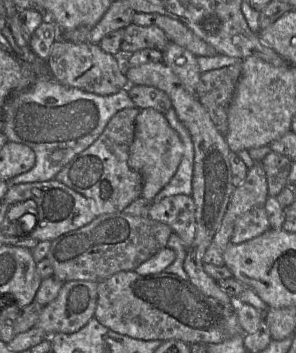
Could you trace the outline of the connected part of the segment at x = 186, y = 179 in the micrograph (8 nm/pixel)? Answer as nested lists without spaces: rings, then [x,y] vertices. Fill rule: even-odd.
[[[173,108],[165,112],[164,116],[170,126],[178,132],[184,145],[184,153],[175,175],[172,177],[169,183],[158,192],[153,202],[158,202],[165,197],[170,197],[173,195],[191,195],[192,193],[194,146],[190,133],[184,124],[178,119]]]

